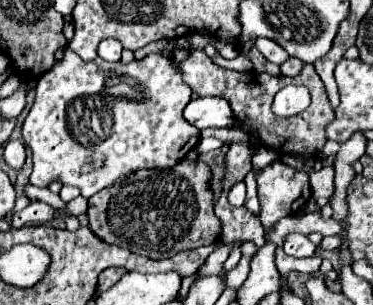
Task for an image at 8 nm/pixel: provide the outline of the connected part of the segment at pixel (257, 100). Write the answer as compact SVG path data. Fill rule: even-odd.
M192 51L192 53L188 53L188 57L184 61L180 61L180 63L174 61L174 67L180 69L182 79L200 97L206 97L206 95L224 97L232 105L232 111L234 111L238 123L242 127L248 127L254 137L260 137L260 143L264 143L268 149L276 151L278 155L292 155L294 153L294 155L304 157L306 161L314 161L318 155L322 155L322 149L328 141L326 139L326 125L334 119L334 111L328 103L326 87L312 65L304 65L304 69L296 77L284 77L284 75L274 77L270 73L256 73L256 71L240 73L240 71L232 71L232 69L222 69L204 51ZM290 83L308 87L308 91L312 95L312 103L306 111L298 113L296 117L278 119L270 111L270 105L272 105L276 91L280 91L284 85L290 85Z

